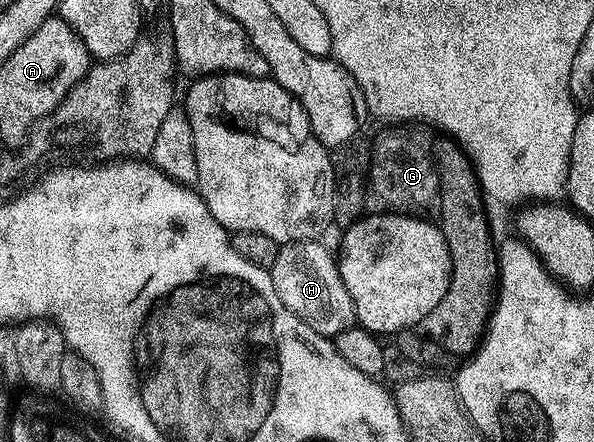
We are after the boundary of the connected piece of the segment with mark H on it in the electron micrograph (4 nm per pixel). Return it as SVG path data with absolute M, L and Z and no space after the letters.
M309 240L281 245L278 260L274 260L270 273L274 292L278 292L278 300L282 300L282 304L291 314L298 316L310 328L314 328L314 332L325 336L335 336L354 325L356 309L350 300L350 292L346 292L346 284L340 275L340 267L333 251L331 254L326 247L319 246L318 243L319 241Z

